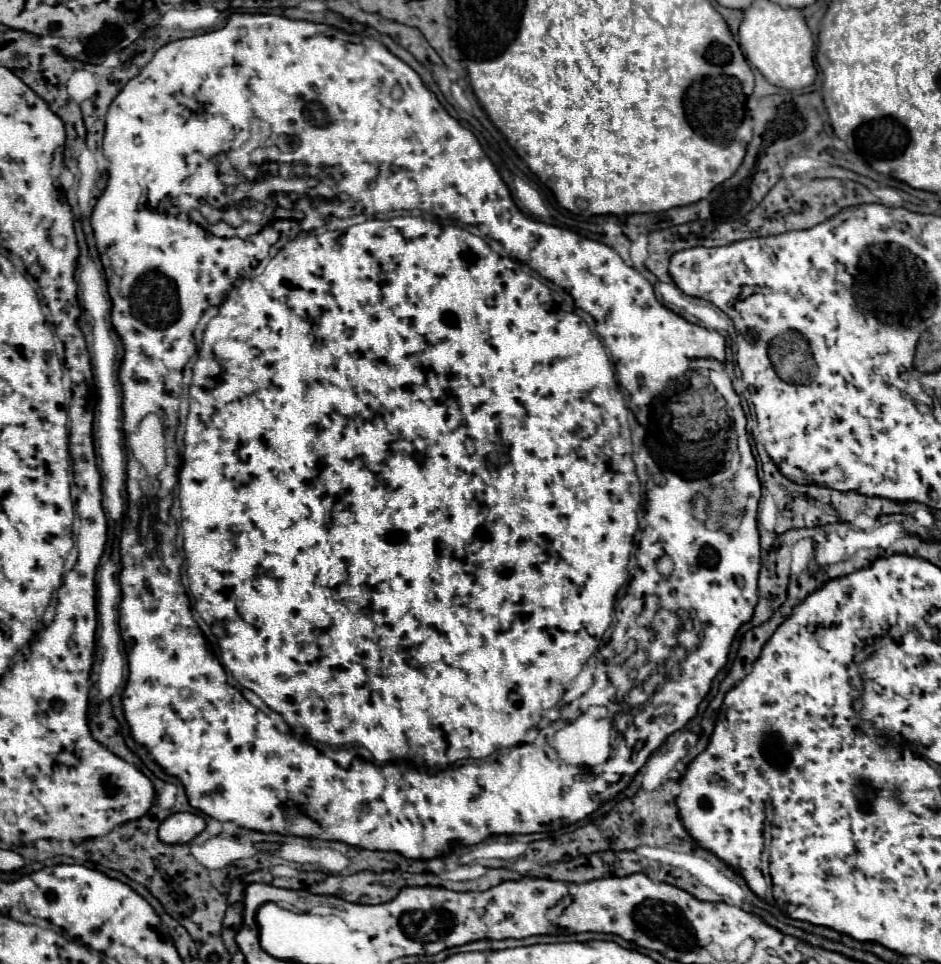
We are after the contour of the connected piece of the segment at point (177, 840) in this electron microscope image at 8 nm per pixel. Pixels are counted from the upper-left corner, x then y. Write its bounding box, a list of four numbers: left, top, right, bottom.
[159,812,205,844]

